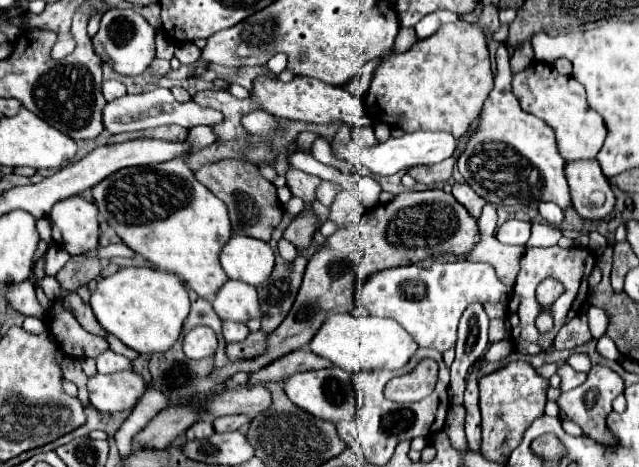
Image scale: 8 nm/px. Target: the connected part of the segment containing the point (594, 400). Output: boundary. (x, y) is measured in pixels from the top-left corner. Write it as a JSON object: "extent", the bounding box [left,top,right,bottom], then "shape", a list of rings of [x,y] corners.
{"extent":[557,365,623,443],"shape":[[[595,365],[591,367],[591,373],[587,375],[587,381],[573,389],[573,391],[567,391],[567,393],[561,393],[561,397],[557,399],[557,405],[559,405],[559,413],[561,413],[561,419],[569,419],[569,421],[575,421],[577,425],[583,427],[585,435],[591,437],[591,439],[597,439],[601,443],[615,443],[615,437],[611,437],[611,433],[607,433],[607,415],[611,413],[611,403],[613,399],[623,393],[623,379],[607,369],[607,367],[601,367],[601,365]]]}

